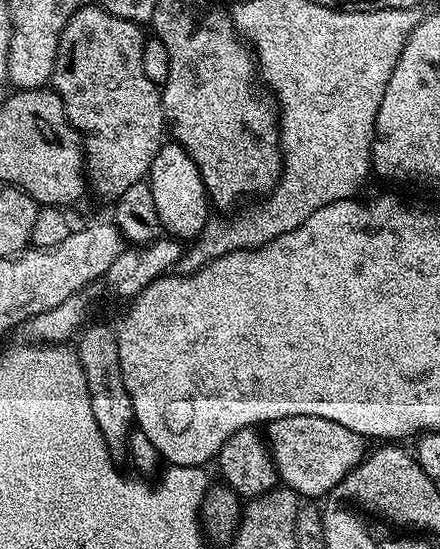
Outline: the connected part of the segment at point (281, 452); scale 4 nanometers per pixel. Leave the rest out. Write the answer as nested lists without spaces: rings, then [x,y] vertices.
[[[290,415],[286,419],[269,421],[266,440],[276,465],[277,478],[304,499],[327,497],[335,485],[354,471],[354,467],[364,462],[370,449],[369,442],[362,435],[350,431],[350,427],[342,427],[342,423],[318,415]]]

